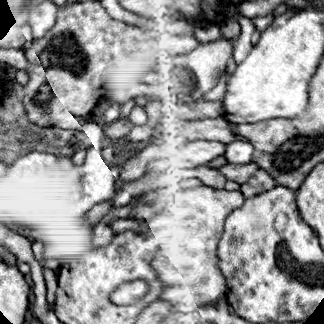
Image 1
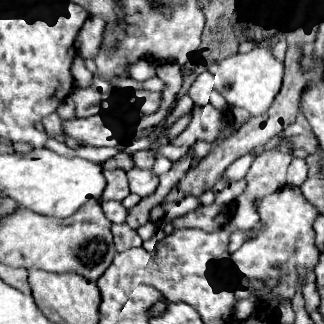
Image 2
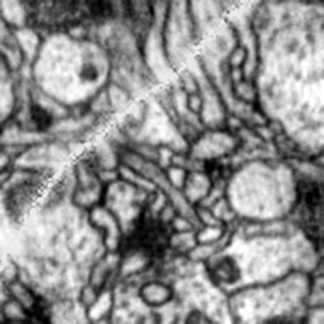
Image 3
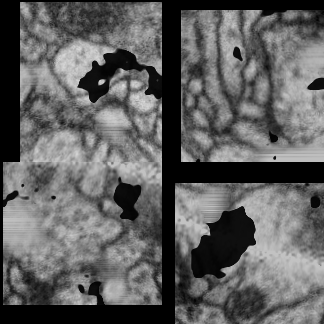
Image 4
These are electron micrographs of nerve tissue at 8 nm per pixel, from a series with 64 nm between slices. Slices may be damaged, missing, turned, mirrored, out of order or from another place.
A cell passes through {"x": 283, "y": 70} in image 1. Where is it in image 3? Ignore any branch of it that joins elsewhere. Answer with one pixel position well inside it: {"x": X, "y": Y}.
{"x": 265, "y": 190}

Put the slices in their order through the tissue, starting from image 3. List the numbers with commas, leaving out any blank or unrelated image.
3, 4, 2, 1

